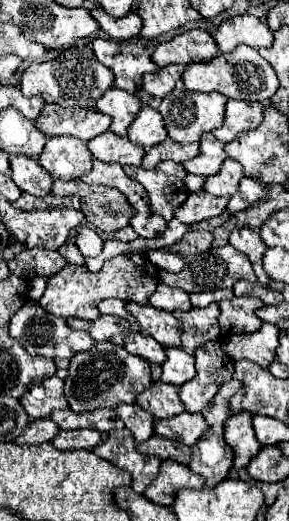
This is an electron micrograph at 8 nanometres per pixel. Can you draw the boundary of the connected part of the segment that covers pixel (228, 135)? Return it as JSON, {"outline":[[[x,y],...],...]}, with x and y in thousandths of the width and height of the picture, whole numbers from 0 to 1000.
{"outline":[[[792,190],[785,213],[779,213],[779,236],[758,248],[744,248],[737,259],[772,274],[806,271],[834,251],[882,248],[910,232],[903,209],[910,202],[896,202],[889,194]]]}

